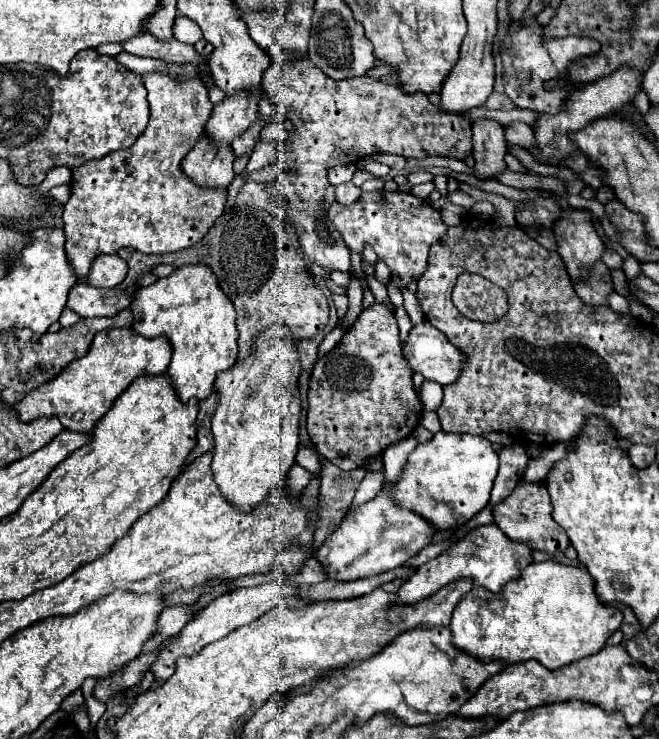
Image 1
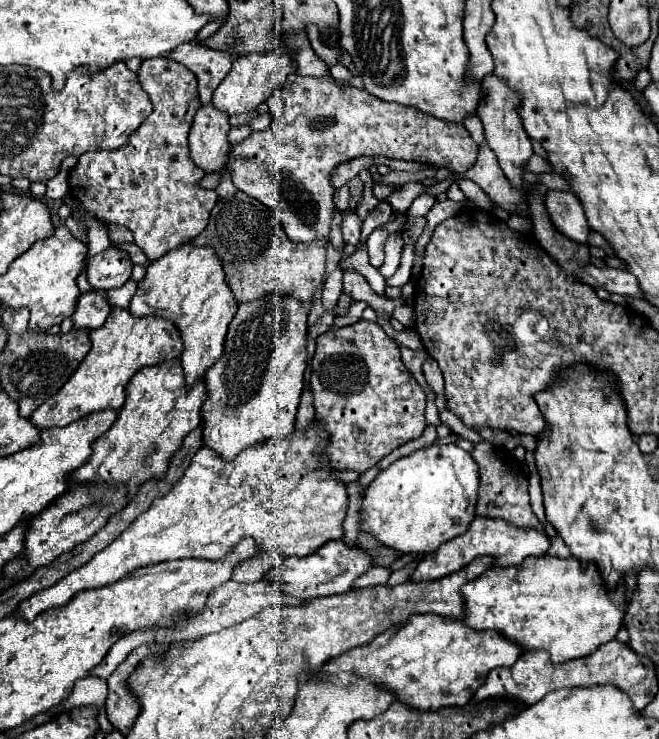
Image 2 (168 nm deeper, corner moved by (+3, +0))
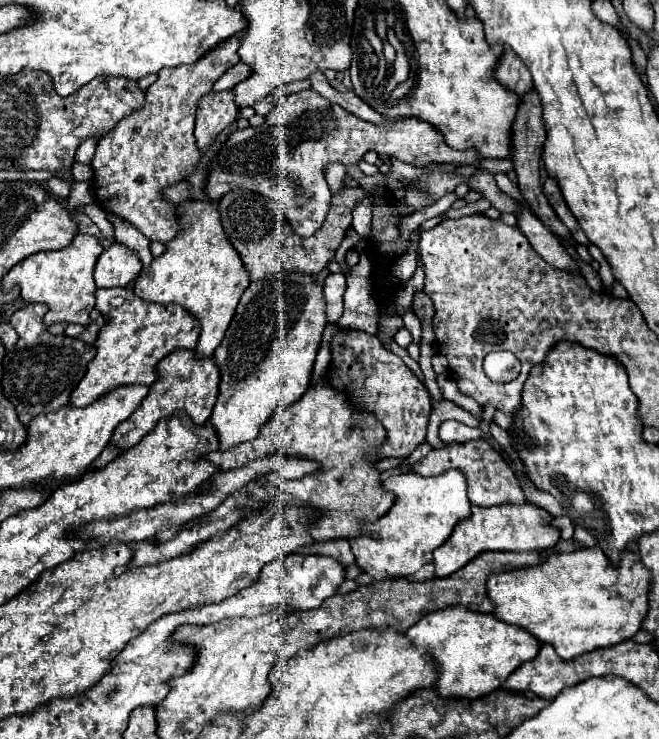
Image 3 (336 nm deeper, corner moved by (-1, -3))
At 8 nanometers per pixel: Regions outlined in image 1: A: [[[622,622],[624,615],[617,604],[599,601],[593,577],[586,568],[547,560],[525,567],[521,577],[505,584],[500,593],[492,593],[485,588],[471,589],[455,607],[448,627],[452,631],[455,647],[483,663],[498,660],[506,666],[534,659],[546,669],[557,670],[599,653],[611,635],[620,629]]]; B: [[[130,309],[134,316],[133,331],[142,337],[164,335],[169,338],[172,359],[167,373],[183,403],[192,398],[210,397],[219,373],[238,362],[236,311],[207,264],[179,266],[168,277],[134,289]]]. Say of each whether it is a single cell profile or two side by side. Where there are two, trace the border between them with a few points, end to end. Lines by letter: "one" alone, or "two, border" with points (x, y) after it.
A: one
B: one

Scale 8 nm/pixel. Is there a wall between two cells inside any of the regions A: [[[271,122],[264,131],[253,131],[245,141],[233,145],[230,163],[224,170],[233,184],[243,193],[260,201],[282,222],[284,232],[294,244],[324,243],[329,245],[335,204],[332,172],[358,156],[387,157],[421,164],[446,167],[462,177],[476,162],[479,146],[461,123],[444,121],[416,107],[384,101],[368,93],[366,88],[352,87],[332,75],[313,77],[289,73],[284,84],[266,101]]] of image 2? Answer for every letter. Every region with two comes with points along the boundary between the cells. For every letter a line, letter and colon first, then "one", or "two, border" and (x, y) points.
A: one

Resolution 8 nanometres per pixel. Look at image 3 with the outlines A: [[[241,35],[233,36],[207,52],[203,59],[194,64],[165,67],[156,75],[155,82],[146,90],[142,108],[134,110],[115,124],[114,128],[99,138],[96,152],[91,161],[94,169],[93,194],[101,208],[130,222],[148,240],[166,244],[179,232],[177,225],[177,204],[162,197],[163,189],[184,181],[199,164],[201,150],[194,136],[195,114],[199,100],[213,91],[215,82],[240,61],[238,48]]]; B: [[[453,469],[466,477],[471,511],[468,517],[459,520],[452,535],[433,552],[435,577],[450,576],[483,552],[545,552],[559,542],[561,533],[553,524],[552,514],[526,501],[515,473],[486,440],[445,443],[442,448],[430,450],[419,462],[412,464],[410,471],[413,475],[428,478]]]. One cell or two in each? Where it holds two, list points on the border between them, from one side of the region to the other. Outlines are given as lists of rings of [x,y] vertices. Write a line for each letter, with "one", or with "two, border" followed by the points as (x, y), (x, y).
A: one
B: two, border (527, 501), (521, 503), (506, 502), (488, 506), (471, 505)

